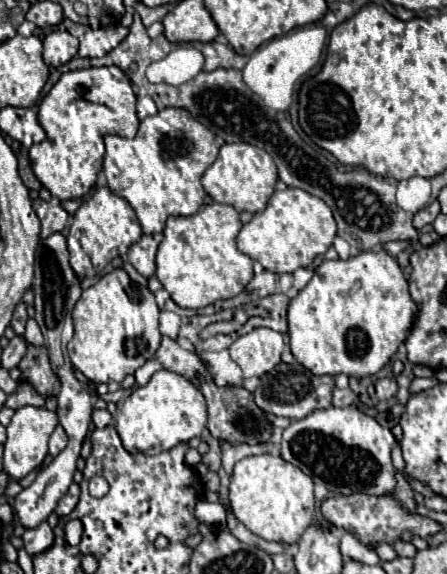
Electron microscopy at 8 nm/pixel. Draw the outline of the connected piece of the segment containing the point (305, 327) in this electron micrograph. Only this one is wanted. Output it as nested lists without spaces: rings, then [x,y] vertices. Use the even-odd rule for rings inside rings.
[[[384,249],[380,251],[364,251],[346,261],[324,261],[312,281],[290,301],[288,307],[288,333],[290,333],[290,349],[298,363],[310,369],[314,375],[338,375],[344,373],[348,377],[370,377],[378,373],[398,351],[398,345],[408,337],[410,327],[416,317],[416,303],[410,297],[408,281],[398,267],[396,259],[392,259]]]

